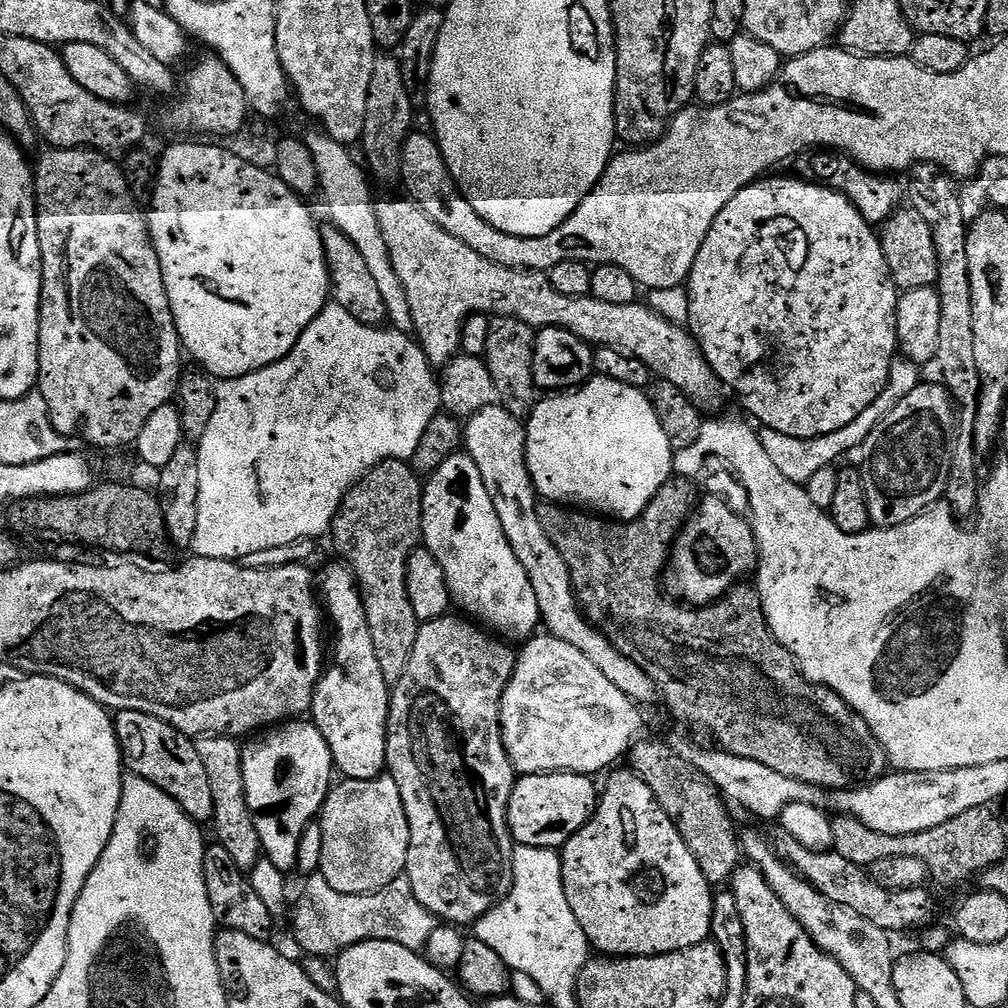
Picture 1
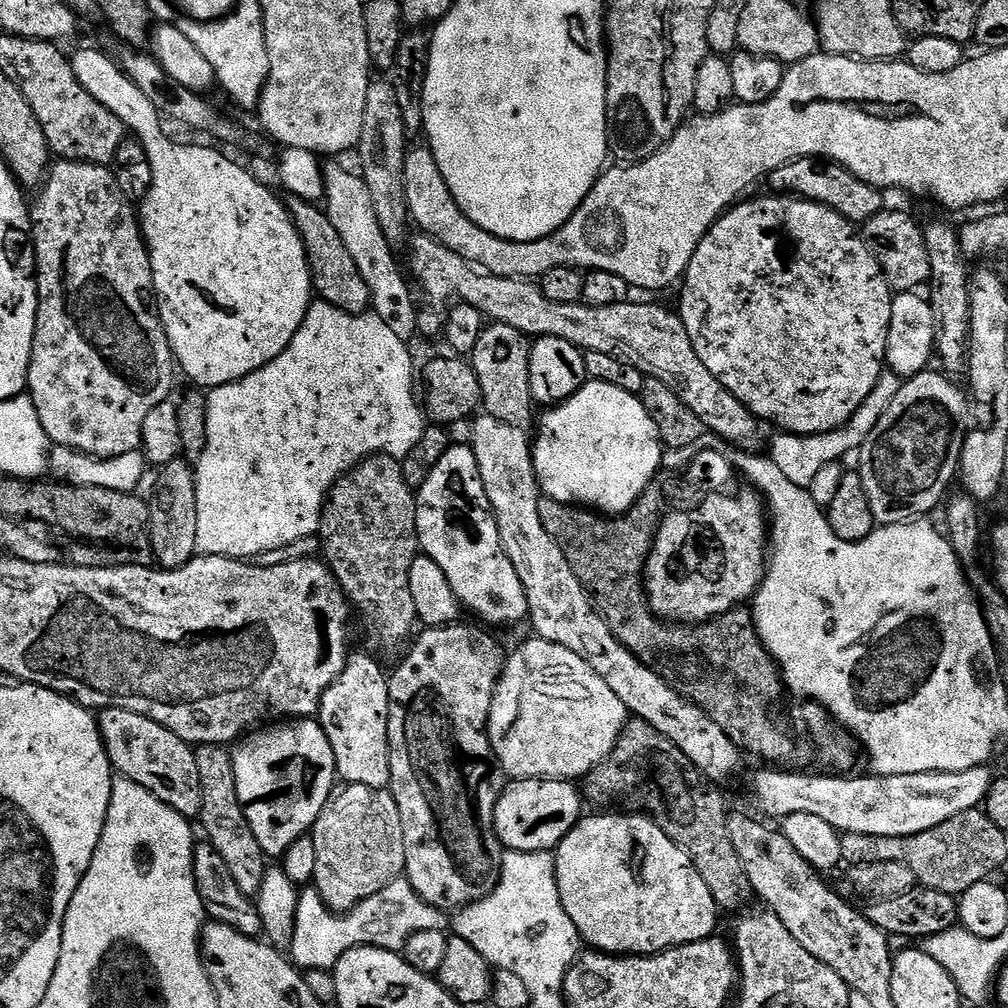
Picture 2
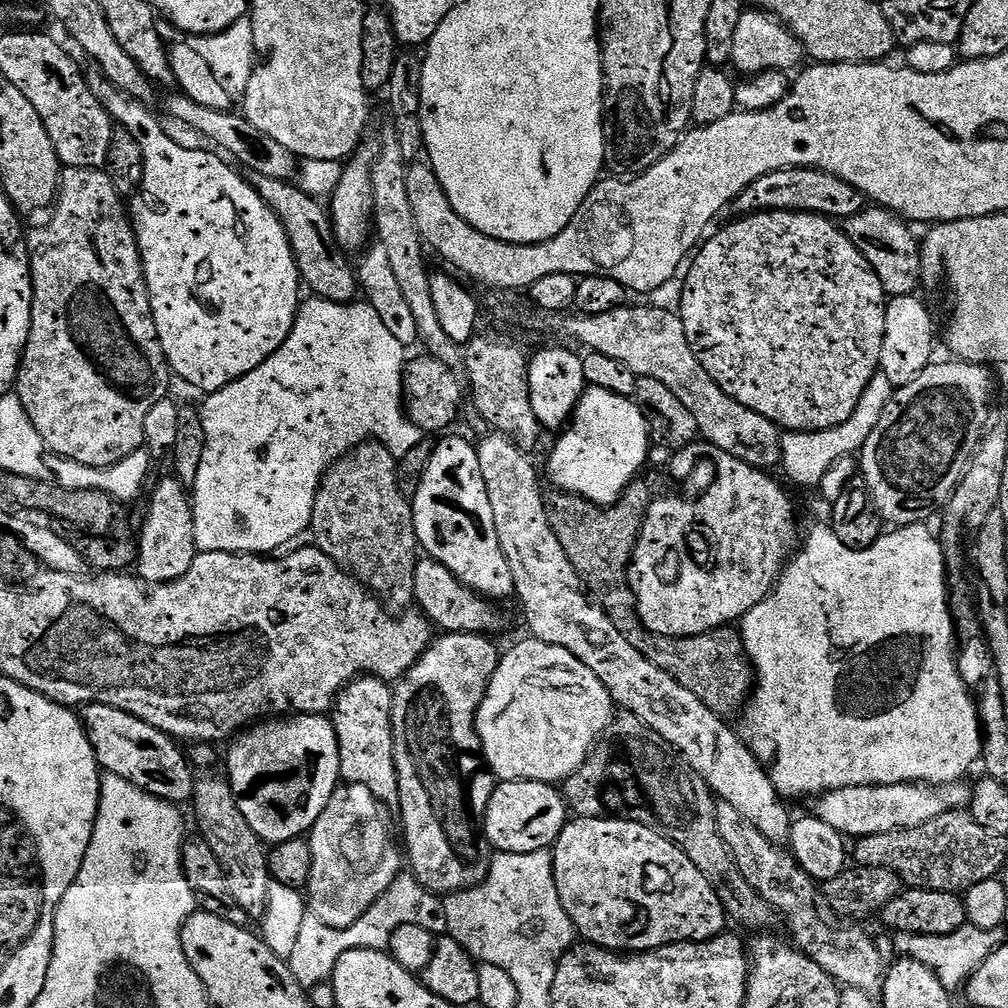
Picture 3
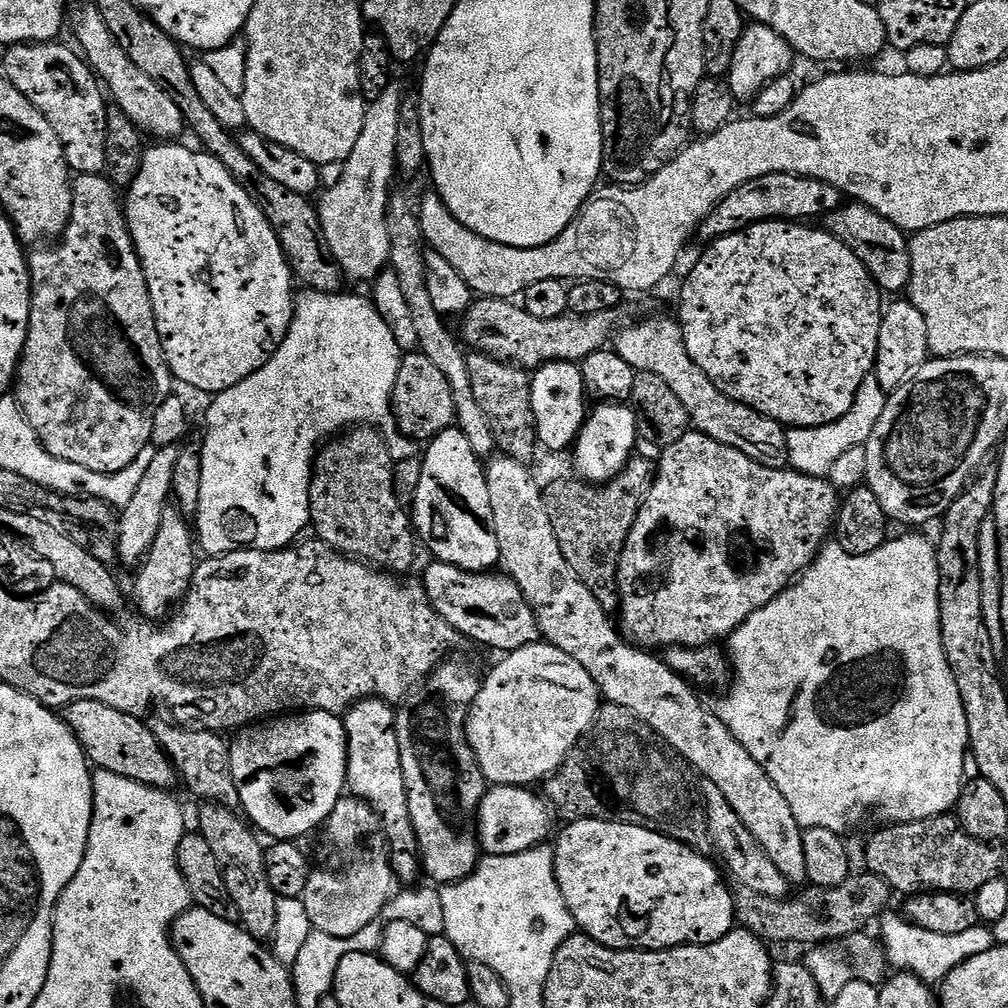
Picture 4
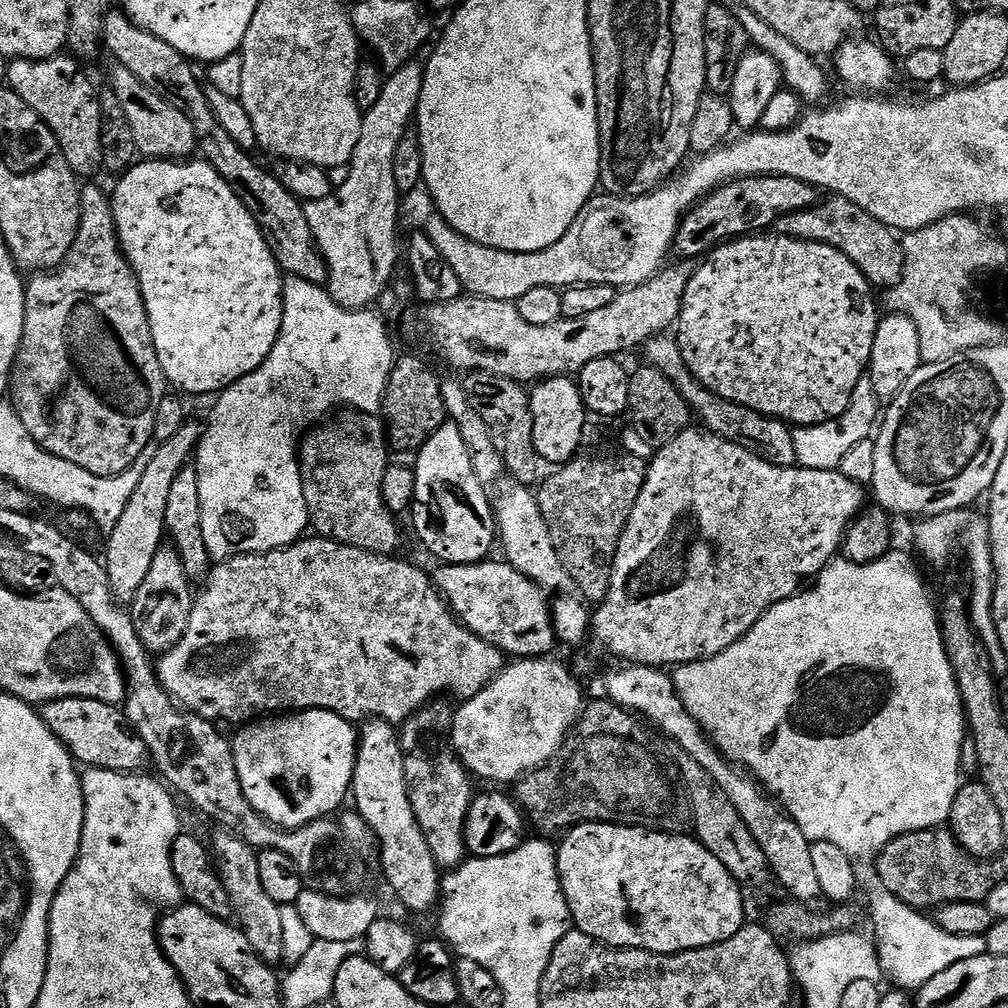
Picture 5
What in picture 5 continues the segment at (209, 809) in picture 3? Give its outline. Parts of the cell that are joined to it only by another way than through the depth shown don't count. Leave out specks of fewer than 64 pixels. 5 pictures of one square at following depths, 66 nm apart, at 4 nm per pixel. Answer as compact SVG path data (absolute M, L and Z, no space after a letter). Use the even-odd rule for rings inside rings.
M220 830L217 833L212 840L211 851L218 865L220 881L226 886L226 894L230 894L230 906L235 923L246 942L250 944L250 950L254 955L265 962L279 961L284 955L281 905L276 904L260 885L256 869L258 860L253 848L245 840L240 840L230 832Z

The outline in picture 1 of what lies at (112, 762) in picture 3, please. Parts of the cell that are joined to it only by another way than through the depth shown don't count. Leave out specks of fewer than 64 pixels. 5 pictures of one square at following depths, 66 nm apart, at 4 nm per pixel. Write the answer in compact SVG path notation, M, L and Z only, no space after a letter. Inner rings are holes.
M134 710L116 712L114 723L125 769L133 776L146 778L146 782L154 782L158 790L178 802L187 816L201 826L207 825L214 814L214 794L210 790L210 778L206 778L206 766L202 766L198 755L196 740L150 714Z

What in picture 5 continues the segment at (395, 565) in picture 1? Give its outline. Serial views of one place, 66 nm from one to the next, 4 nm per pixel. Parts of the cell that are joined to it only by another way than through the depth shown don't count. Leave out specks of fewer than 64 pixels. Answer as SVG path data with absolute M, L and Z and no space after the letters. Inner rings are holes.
M340 410L335 416L336 420L328 418L315 425L309 431L312 433L299 441L298 475L311 527L316 527L323 539L337 540L347 548L395 553L400 532L392 521L395 520L393 513L377 495L381 482L378 473L383 474L390 467L384 432L380 429L381 421L355 410Z

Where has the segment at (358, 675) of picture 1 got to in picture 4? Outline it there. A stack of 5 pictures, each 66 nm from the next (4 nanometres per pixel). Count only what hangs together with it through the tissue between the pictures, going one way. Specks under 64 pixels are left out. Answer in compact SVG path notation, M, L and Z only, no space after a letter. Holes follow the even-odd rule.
M379 698L359 700L343 713L348 739L348 779L346 788L358 800L365 800L384 821L384 838L392 861L392 874L401 885L412 886L421 879L422 865L417 855L416 835L410 822L406 778L402 774L402 754L398 750L396 712L389 701Z

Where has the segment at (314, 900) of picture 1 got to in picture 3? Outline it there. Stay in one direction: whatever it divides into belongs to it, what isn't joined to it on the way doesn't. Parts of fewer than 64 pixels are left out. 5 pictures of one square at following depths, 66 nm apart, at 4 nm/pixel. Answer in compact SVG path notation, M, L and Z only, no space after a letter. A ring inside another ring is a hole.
M401 874L377 898L376 905L368 910L362 918L358 918L358 922L354 922L354 926L331 928L317 916L309 915L301 928L294 952L286 960L286 963L291 968L294 978L303 988L315 990L325 982L331 981L332 972L338 966L338 958L342 958L342 954L346 954L351 948L387 949L394 938L394 932L400 926L407 924L422 926L422 930L430 930L437 934L444 934L448 931L444 900L435 892L421 886L415 876Z

